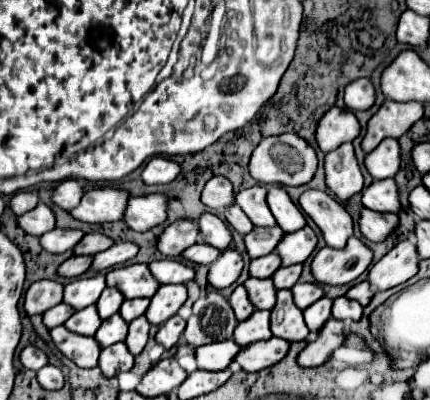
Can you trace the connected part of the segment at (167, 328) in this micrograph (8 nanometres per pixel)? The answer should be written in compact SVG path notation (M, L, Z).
M175 314L175 316L171 316L171 318L159 328L155 340L157 340L161 346L165 346L165 350L169 350L169 348L173 348L173 346L177 344L177 340L179 340L179 336L181 336L183 330L185 330L185 320Z

